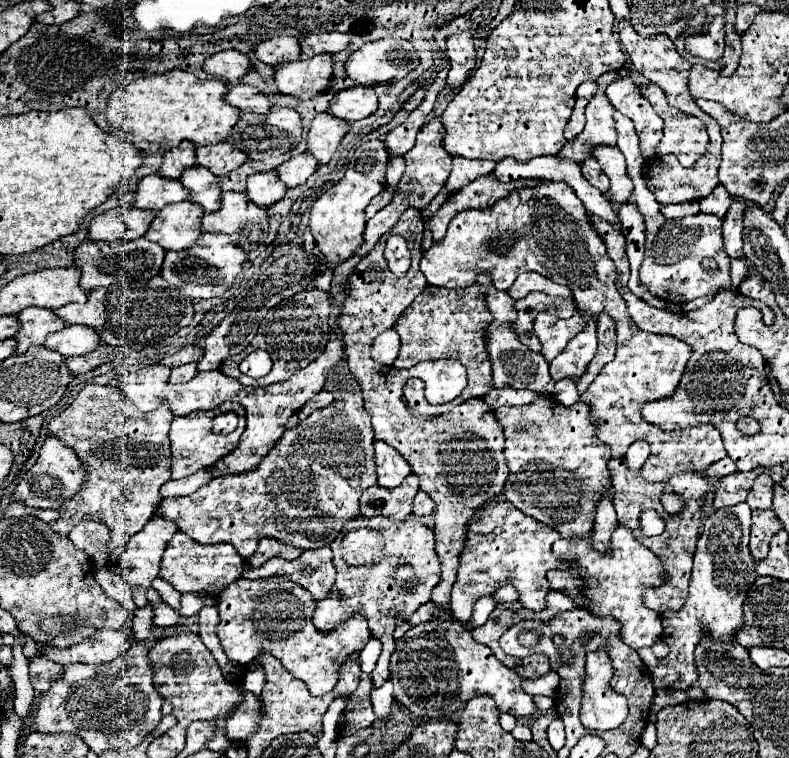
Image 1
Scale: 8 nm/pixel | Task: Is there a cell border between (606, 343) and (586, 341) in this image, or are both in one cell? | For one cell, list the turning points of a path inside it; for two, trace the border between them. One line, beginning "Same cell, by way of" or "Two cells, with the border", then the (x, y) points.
Two cells, with the border (577, 382), (596, 354), (598, 346), (596, 317)

